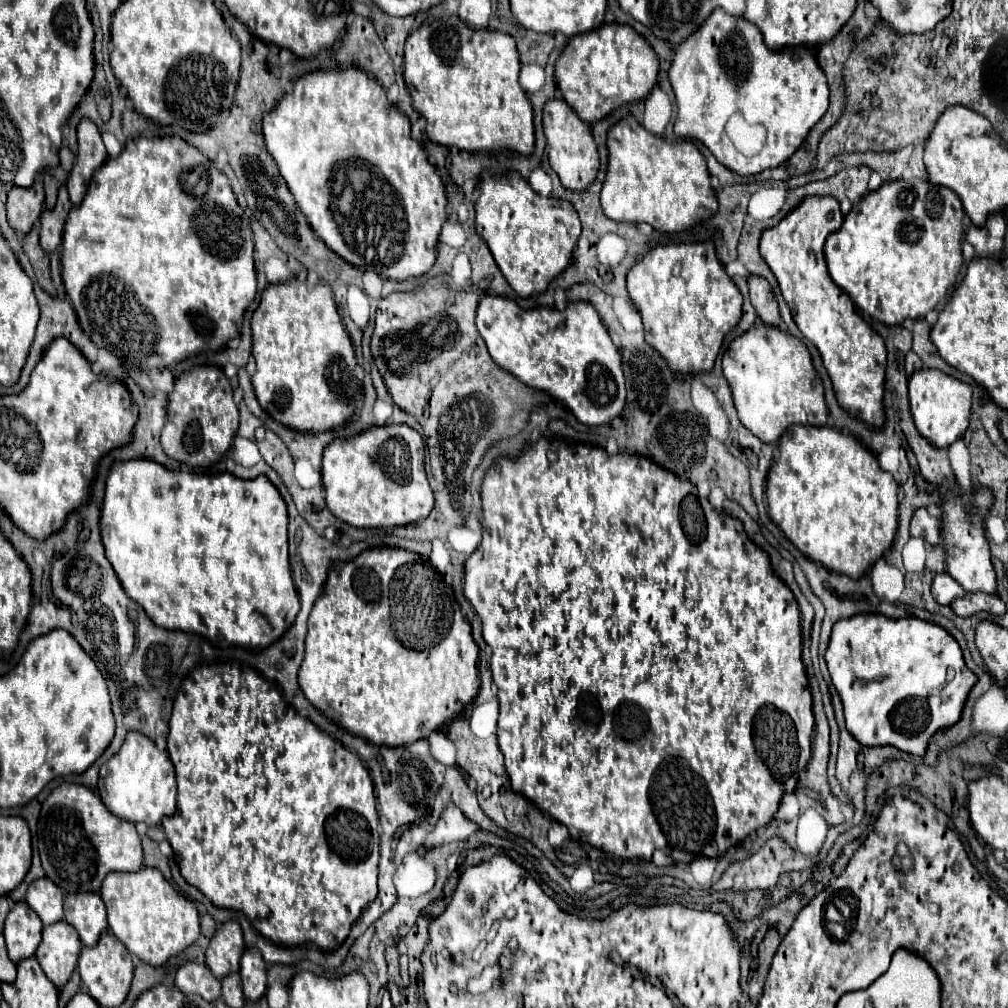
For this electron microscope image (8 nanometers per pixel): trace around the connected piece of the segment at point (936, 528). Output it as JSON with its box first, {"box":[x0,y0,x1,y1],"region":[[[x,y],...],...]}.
{"box":[910,507,940,545],"region":[[[920,507],[912,515],[910,535],[912,537],[922,537],[924,541],[928,541],[932,545],[940,543],[940,519],[930,515],[930,511],[926,507]]]}

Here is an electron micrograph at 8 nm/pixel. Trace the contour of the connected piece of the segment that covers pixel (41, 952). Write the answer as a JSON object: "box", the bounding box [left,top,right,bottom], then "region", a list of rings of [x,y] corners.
{"box":[36,921,82,989],"region":[[[58,921],[42,931],[42,943],[36,949],[36,959],[46,977],[60,989],[68,983],[76,963],[82,941],[70,923]]]}

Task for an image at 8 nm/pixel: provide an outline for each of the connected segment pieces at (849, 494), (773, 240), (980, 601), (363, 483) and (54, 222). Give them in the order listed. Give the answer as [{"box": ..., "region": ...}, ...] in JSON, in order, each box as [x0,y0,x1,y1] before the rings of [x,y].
[{"box":[766,425,898,579],"region":[[[796,425],[790,433],[784,433],[782,435],[782,439],[778,443],[778,457],[770,465],[770,479],[766,479],[766,501],[768,501],[768,507],[770,507],[770,519],[780,527],[780,531],[804,555],[808,555],[816,563],[822,563],[826,569],[836,571],[836,573],[850,575],[852,579],[862,577],[868,571],[868,567],[884,555],[884,551],[892,545],[892,539],[894,539],[894,533],[896,533],[896,527],[898,527],[898,483],[894,481],[894,477],[890,473],[886,473],[886,471],[880,469],[876,457],[854,435],[842,433],[840,429],[826,427],[826,425],[822,425],[822,427]]]},{"box":[760,195,886,427],"region":[[[816,195],[804,199],[778,225],[762,233],[760,253],[778,279],[782,297],[786,299],[798,329],[818,347],[838,403],[846,411],[852,411],[852,415],[858,411],[870,425],[882,427],[882,393],[886,373],[884,341],[858,315],[852,299],[830,279],[822,251],[826,237],[838,231],[842,221],[844,215],[840,211],[840,203],[834,197]]]},{"box":[950,593,1006,617],"region":[[[966,593],[964,597],[954,599],[954,603],[950,603],[950,607],[960,617],[970,617],[978,611],[990,611],[994,615],[1004,615],[1004,611],[1006,611],[1006,605],[994,593],[992,595],[988,595],[988,593]]]},{"box":[322,425,434,529],"region":[[[374,425],[350,439],[334,439],[324,449],[322,485],[332,515],[362,529],[416,523],[426,519],[434,507],[424,471],[424,443],[420,433],[408,425]]]},{"box":[40,185,72,253],"region":[[[62,185],[58,191],[58,203],[54,209],[44,209],[40,215],[40,245],[44,251],[52,253],[60,247],[62,243],[62,229],[64,229],[64,221],[68,217],[72,203],[68,197],[66,187]]]}]

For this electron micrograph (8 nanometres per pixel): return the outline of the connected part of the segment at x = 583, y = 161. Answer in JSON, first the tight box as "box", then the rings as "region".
{"box":[542,99,598,191],"region":[[[550,99],[550,103],[546,103],[542,125],[544,125],[546,143],[548,143],[550,167],[560,177],[562,185],[572,191],[586,189],[596,179],[596,171],[598,171],[598,151],[596,151],[596,143],[592,139],[590,127],[584,125],[584,121],[580,121],[580,117],[564,99]]]}

